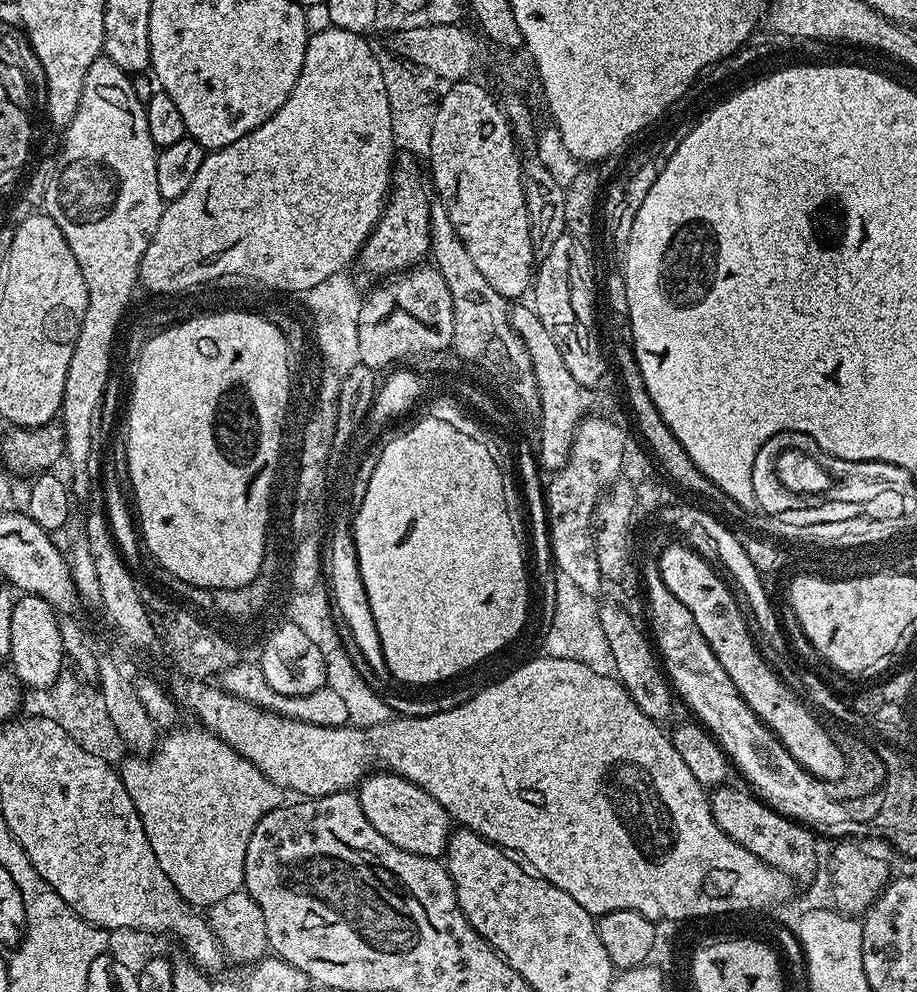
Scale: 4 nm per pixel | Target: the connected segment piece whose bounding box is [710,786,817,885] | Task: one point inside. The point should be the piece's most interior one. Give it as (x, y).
(786, 846)

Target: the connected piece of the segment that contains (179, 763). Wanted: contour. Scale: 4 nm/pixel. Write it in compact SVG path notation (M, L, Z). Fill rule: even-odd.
M177 727L159 741L158 747L148 758L128 758L118 771L146 830L146 838L158 858L158 866L166 870L166 878L174 882L178 894L197 910L207 910L214 902L222 902L226 894L244 888L244 863L246 846L254 826L265 812L281 807L281 788L262 770L242 758L233 748L219 740L213 732L203 727Z

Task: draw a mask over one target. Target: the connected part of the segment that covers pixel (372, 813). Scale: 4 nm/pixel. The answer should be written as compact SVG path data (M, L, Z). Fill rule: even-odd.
M380 770L369 775L359 785L358 795L370 826L374 826L382 838L394 842L394 846L410 854L433 858L443 857L447 853L450 835L448 811L438 806L438 802L414 782L404 776L397 776L394 772Z

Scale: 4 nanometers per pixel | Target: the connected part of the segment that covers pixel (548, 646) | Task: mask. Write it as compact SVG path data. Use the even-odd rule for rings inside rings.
M557 572L555 582L555 610L548 618L548 630L544 638L543 651L550 657L570 658L571 661L582 662L603 676L613 676L616 673L614 654L607 645L606 634L598 621L598 606L593 597L582 593L567 574Z

